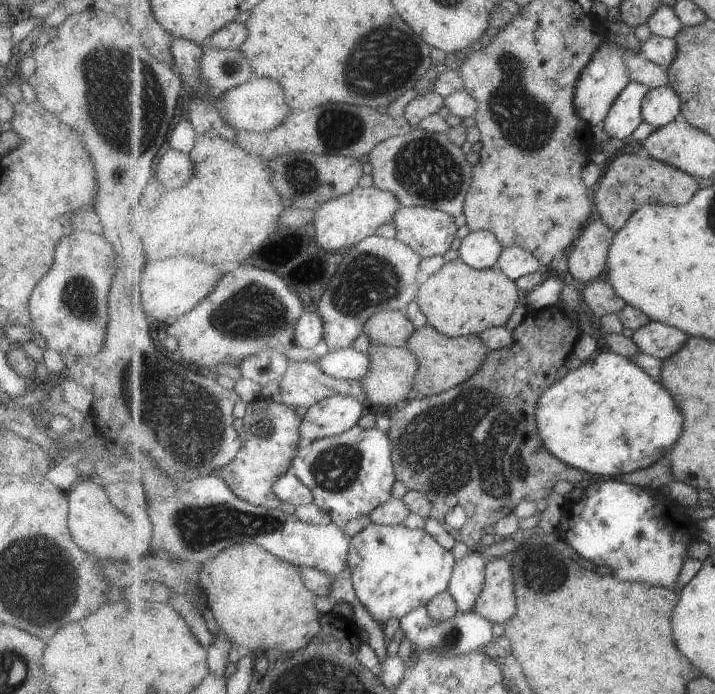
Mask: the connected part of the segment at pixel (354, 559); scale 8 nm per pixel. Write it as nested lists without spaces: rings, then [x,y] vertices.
[[[375,521],[352,537],[348,558],[356,596],[378,623],[402,619],[447,591],[457,562],[453,552],[425,529],[383,526]]]

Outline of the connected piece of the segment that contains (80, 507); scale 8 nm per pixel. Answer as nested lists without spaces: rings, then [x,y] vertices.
[[[80,478],[68,492],[67,528],[71,540],[85,554],[91,554],[99,560],[132,561],[133,558],[143,558],[154,553],[152,539],[154,538],[154,521],[150,515],[128,515],[119,512],[107,498],[105,490],[97,479]]]

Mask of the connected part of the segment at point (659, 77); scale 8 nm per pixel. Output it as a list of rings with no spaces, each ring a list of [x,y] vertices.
[[[625,50],[627,68],[630,69],[631,80],[647,84],[649,88],[669,85],[669,70],[656,62],[647,60],[642,53],[635,54]]]

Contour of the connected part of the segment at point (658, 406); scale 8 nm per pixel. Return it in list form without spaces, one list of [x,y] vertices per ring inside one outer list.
[[[611,350],[609,352],[599,353],[596,358],[591,358],[589,362],[582,362],[576,370],[567,372],[566,375],[557,380],[551,388],[548,388],[537,405],[537,421],[543,444],[546,444],[547,448],[550,449],[555,456],[558,456],[563,462],[575,468],[599,476],[610,476],[611,479],[618,478],[623,474],[632,473],[633,471],[643,471],[646,468],[651,468],[653,463],[658,463],[659,460],[673,450],[673,444],[679,440],[679,436],[681,436],[681,432],[683,432],[683,414],[681,414],[677,402],[673,400],[673,396],[665,390],[663,382],[659,384],[659,382],[649,376],[643,368],[639,368],[637,364],[634,364],[630,358]]]

